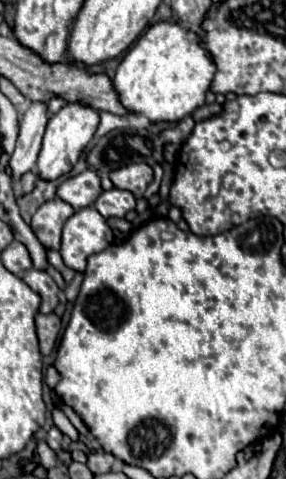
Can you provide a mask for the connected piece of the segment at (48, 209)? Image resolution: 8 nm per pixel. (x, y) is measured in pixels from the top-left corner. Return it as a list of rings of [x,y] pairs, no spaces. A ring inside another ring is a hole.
[[[52,199],[52,201],[46,201],[44,205],[40,205],[38,211],[32,215],[30,227],[34,229],[36,237],[40,239],[40,243],[46,249],[50,249],[50,251],[60,249],[62,225],[72,213],[74,213],[74,209],[68,203],[64,203],[62,199]]]

